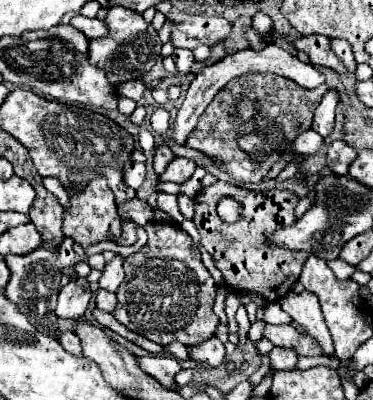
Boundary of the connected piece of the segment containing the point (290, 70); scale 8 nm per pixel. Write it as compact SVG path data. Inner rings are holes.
M269 44L269 46L265 46L265 48L259 50L259 52L255 52L255 50L241 50L241 52L233 54L233 56L225 56L223 60L219 60L219 62L213 64L213 66L207 66L201 74L197 74L197 76L193 78L193 82L191 82L191 86L189 86L189 90L187 90L187 98L185 98L183 106L179 108L179 112L177 112L177 116L175 116L175 122L171 124L171 128L173 128L171 140L173 140L175 144L185 144L187 138L189 138L189 134L191 134L193 128L197 126L199 116L205 112L205 108L209 106L209 102L215 98L215 94L217 94L229 80L233 80L233 78L237 78L237 76L243 76L243 74L247 74L247 72L271 72L271 74L289 78L289 80L297 82L297 84L303 86L303 88L315 88L315 86L319 86L319 84L325 82L325 74L323 74L319 68L301 62L295 54L291 54L289 50L285 50L285 48L277 46L277 44Z

